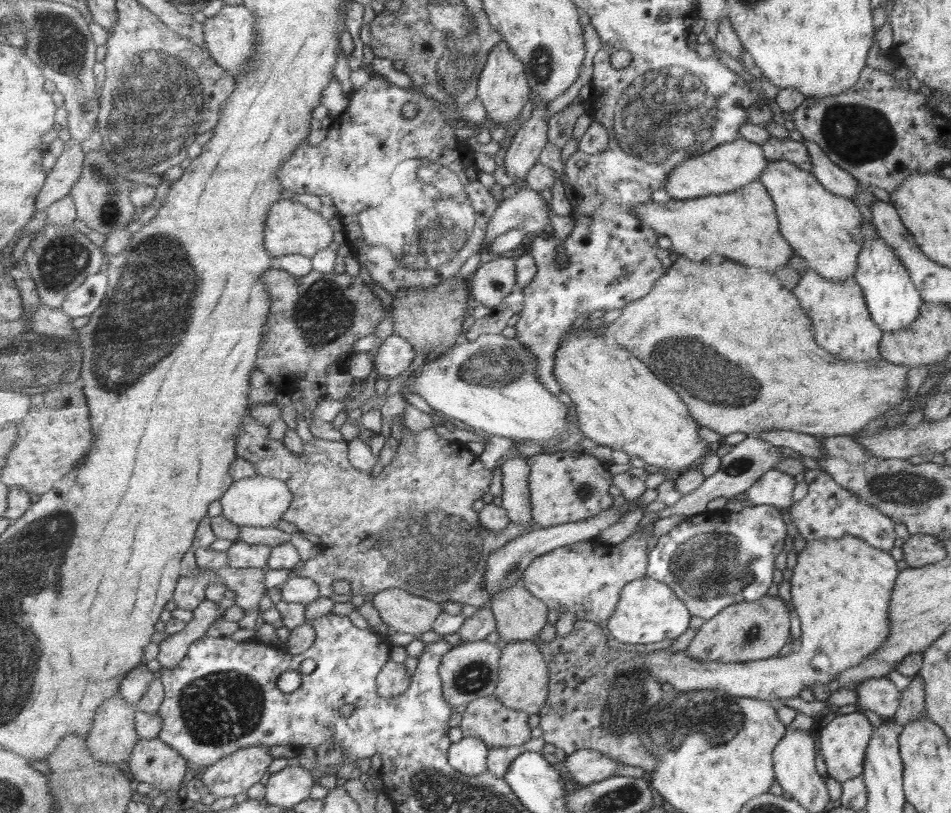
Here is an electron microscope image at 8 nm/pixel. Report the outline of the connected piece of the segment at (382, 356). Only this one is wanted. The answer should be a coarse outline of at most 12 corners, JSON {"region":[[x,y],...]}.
{"region":[[393,333],[374,353],[389,383],[411,368],[416,348]]}

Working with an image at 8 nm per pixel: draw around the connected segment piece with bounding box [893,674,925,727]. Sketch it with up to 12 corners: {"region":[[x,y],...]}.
{"region":[[915,674],[899,692],[893,718],[898,727],[924,712],[924,687]]}

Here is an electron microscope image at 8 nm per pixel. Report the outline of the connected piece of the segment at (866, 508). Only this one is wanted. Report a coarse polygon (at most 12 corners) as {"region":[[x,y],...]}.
{"region":[[804,468],[788,519],[807,543],[849,535],[882,551],[888,516]]}

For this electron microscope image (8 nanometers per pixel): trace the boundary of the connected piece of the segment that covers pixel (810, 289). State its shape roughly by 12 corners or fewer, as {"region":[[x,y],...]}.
{"region":[[805,267],[793,296],[817,346],[879,360],[882,330],[854,280]]}

